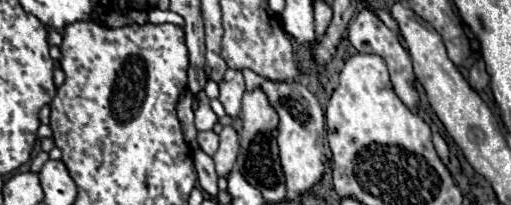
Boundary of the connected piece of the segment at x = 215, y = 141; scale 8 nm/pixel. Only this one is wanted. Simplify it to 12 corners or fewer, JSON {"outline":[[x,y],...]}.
{"outline":[[213,130],[199,132],[197,142],[205,154],[219,148],[219,135]]}

